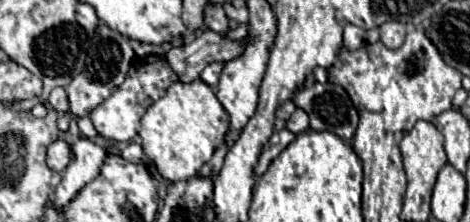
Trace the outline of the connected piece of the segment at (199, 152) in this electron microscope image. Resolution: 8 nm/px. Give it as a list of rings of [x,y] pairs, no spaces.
[[[193,80],[189,84],[171,84],[167,94],[147,108],[141,118],[139,138],[143,152],[157,166],[159,174],[175,182],[197,176],[201,166],[211,160],[215,148],[223,142],[227,130],[229,116],[213,90],[203,80]]]

